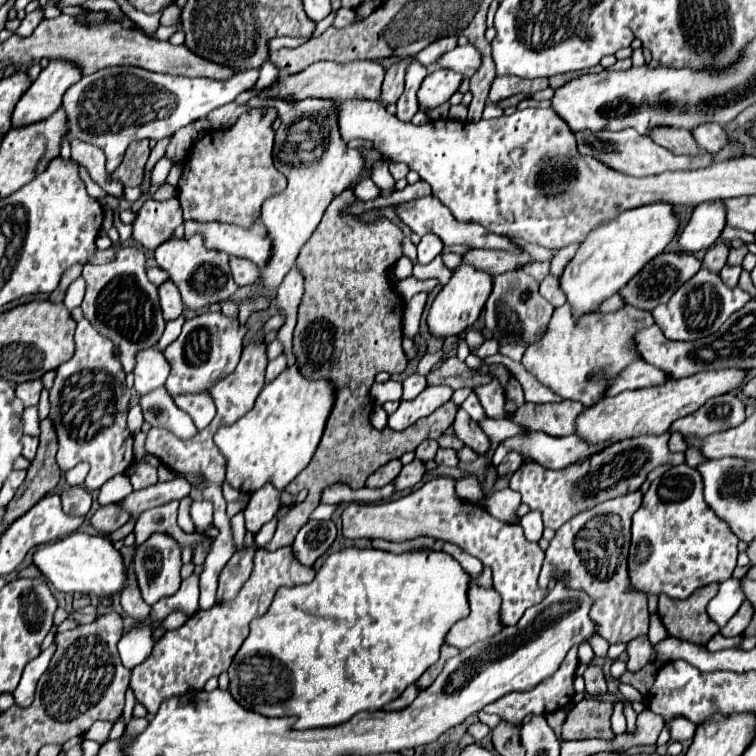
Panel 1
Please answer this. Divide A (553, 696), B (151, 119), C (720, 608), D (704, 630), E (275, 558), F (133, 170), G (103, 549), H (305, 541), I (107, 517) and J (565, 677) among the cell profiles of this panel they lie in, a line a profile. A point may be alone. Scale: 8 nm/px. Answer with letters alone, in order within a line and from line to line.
A J
B
C
D
E
F
G
H
I

